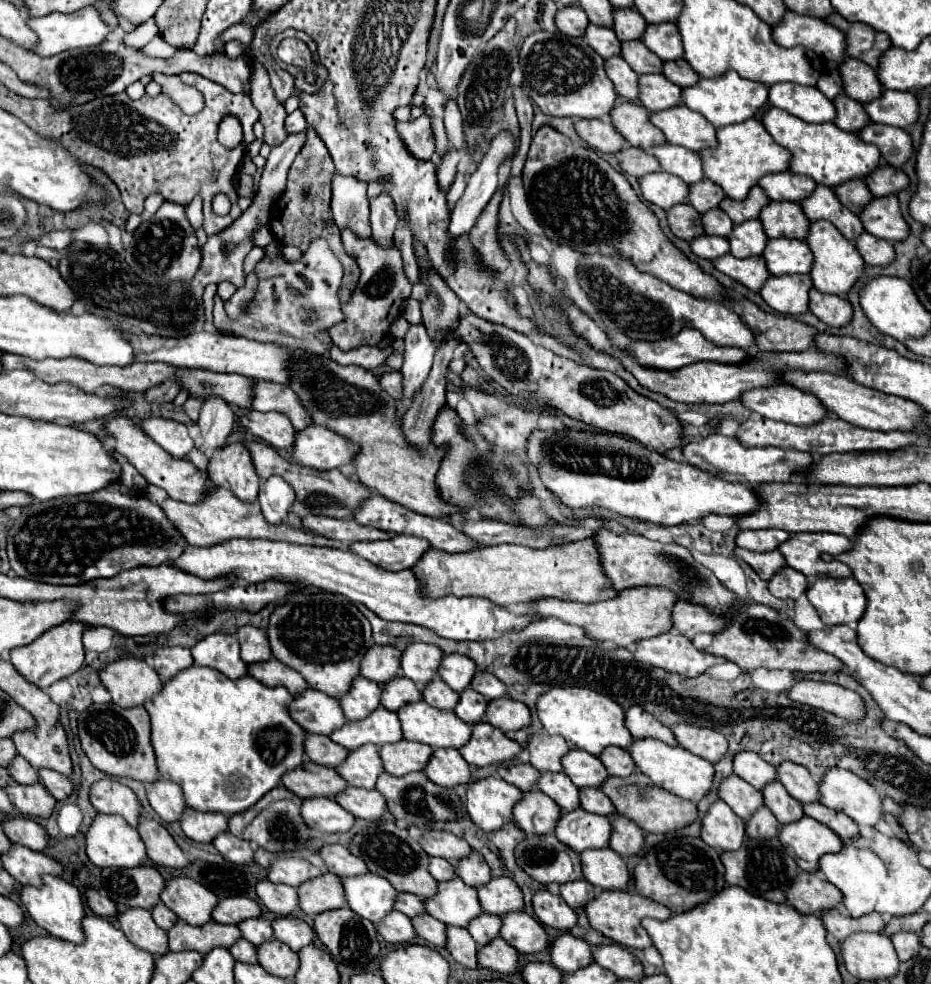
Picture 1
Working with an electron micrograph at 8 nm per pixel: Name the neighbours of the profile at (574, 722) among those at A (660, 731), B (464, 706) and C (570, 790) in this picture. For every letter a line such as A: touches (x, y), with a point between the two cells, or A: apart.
A: touches (626, 727)
B: apart
C: apart

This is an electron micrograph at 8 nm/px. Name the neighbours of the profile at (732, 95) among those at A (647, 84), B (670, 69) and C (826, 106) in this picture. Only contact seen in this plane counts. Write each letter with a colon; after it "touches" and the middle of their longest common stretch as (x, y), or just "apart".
A: touches (680, 96)
B: touches (691, 84)
C: touches (767, 95)

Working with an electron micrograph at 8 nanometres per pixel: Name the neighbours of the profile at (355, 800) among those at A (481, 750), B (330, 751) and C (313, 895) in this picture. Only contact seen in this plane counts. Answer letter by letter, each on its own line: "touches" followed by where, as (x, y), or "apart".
A: apart
B: apart
C: apart

